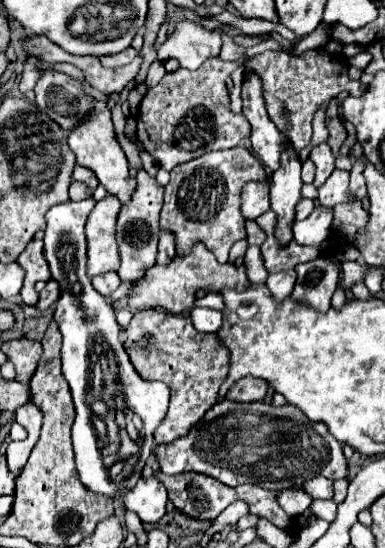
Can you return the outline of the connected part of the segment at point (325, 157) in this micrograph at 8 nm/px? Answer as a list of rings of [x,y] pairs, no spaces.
[[[323,142],[319,146],[313,146],[313,150],[309,154],[309,160],[313,160],[313,164],[315,164],[313,184],[323,184],[329,178],[329,174],[333,172],[333,168],[335,168],[333,166],[333,152],[331,152],[329,144]]]

